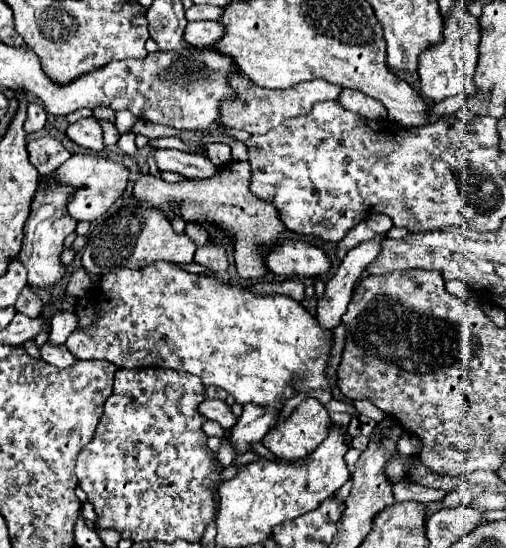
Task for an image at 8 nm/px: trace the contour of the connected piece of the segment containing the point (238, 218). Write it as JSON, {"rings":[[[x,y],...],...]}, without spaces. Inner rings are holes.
{"rings":[[[229,162],[219,168],[219,172],[209,180],[181,180],[177,184],[169,184],[165,180],[153,178],[151,174],[141,174],[135,182],[135,198],[141,202],[149,202],[157,208],[171,208],[173,200],[179,200],[179,214],[185,222],[199,222],[197,216],[203,218],[201,226],[221,226],[235,238],[235,264],[241,278],[257,280],[267,274],[263,264],[265,254],[291,236],[289,230],[277,220],[277,210],[263,200],[257,200],[249,192],[249,162]]]}

